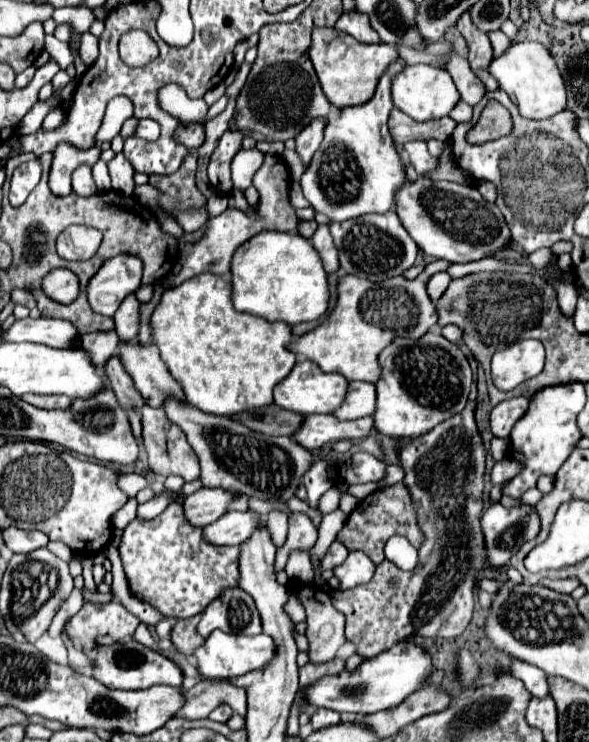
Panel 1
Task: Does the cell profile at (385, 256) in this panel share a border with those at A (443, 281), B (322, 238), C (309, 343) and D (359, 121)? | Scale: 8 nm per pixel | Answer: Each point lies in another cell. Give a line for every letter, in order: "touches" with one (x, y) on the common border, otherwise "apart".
A: apart
B: touches (334, 245)
C: touches (372, 280)
D: touches (362, 215)

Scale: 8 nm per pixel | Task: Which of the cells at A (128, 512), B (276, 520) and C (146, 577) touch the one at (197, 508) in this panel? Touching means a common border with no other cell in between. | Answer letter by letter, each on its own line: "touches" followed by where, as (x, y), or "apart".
A: apart
B: apart
C: touches (186, 519)

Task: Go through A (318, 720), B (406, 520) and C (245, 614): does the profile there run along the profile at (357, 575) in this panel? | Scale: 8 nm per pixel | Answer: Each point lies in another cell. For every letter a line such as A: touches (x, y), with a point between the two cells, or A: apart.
A: apart
B: touches (366, 555)
C: apart

